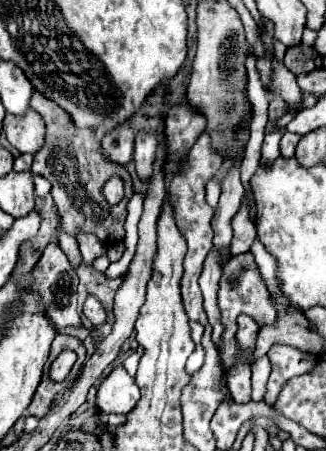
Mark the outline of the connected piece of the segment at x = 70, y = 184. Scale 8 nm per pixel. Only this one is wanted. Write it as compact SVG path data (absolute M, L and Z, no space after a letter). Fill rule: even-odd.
M33 89L29 107L43 117L45 129L47 129L47 143L43 145L41 151L35 153L31 171L39 173L51 183L51 195L61 215L63 229L69 235L77 235L77 229L83 227L85 231L97 235L107 245L109 243L113 245L113 241L121 241L125 237L123 223L127 217L127 203L133 197L133 181L125 165L111 163L103 155L103 151L99 151L101 141L97 139L95 131L79 131L71 123L71 119L67 119L67 113L63 111L63 107L59 107L57 103L51 103L51 99L47 99L45 95L39 95L39 91L35 89ZM115 173L125 181L125 197L117 207L111 207L103 199L101 187Z

